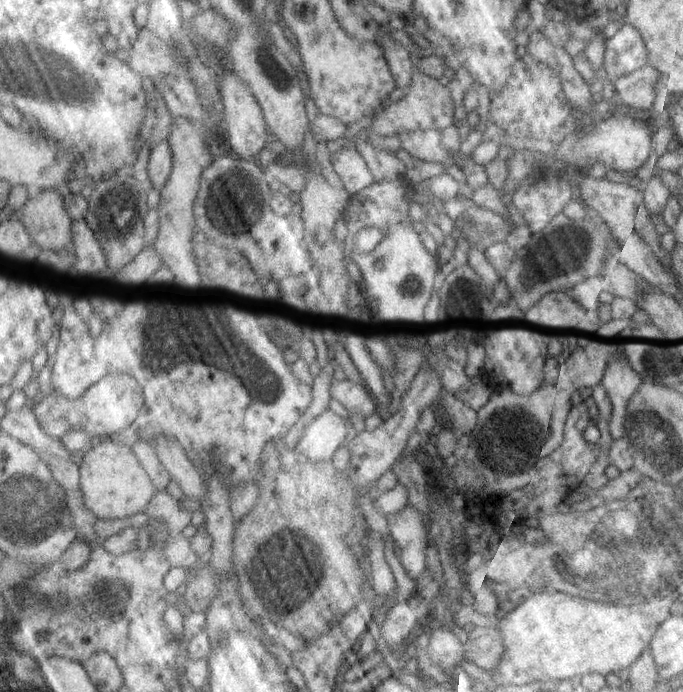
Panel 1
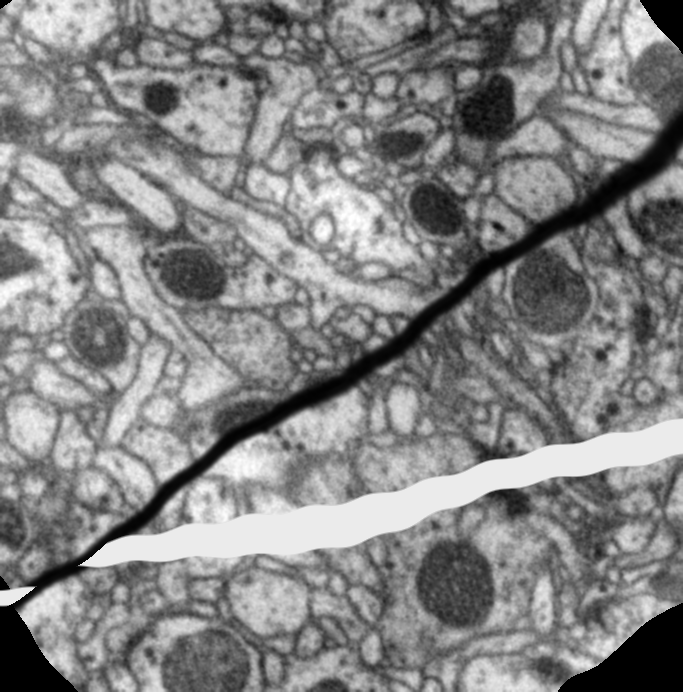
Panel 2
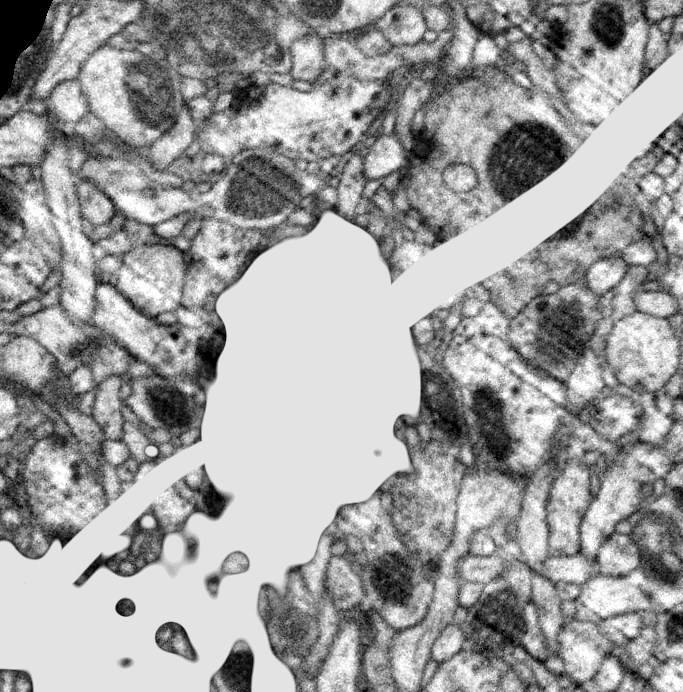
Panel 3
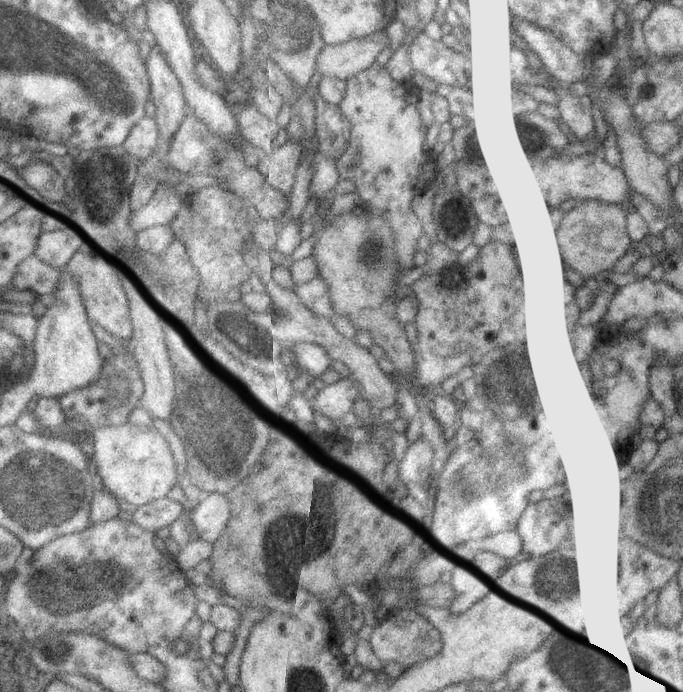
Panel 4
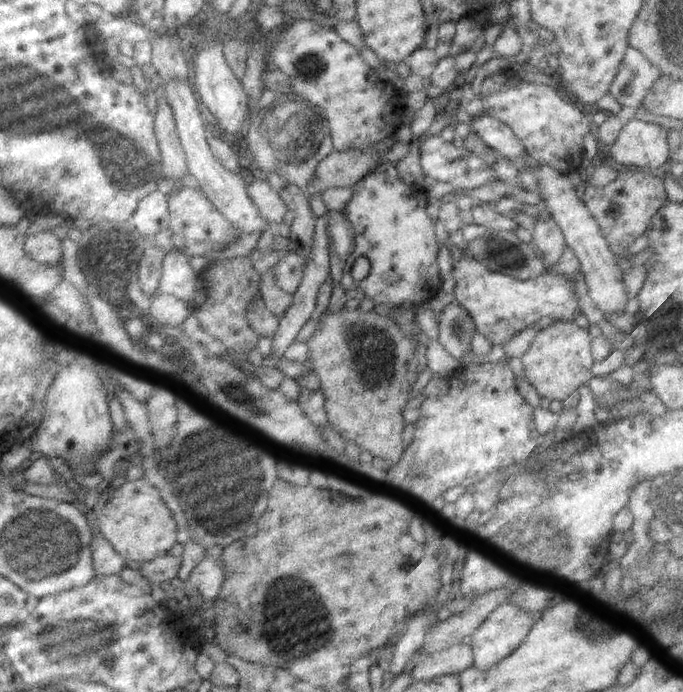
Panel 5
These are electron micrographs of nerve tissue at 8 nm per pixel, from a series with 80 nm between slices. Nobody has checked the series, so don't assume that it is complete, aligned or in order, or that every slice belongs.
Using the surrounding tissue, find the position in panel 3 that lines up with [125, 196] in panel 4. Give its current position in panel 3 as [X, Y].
[485, 594]

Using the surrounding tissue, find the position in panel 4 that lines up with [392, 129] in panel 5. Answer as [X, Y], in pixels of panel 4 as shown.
[385, 26]

